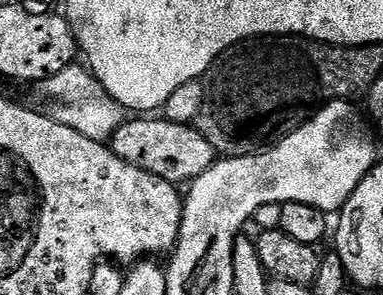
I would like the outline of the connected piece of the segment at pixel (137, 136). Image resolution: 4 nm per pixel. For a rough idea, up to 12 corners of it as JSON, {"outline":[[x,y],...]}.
{"outline":[[125,120],[110,139],[123,162],[191,184],[217,161],[195,125]]}

